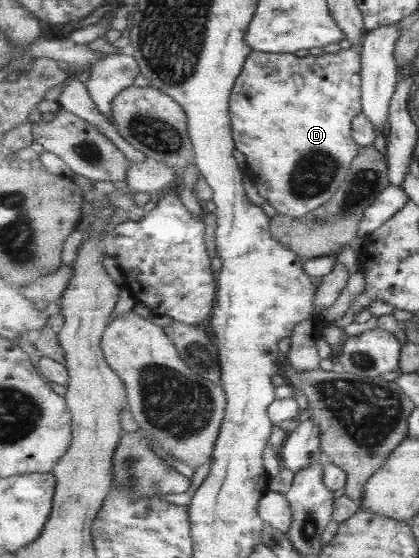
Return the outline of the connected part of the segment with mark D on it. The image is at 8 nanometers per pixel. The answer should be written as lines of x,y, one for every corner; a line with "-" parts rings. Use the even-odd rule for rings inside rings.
353,48
303,58
293,53
253,51
245,62
230,100
233,139
255,174
252,184
280,215
301,218
320,209
349,176
353,160
363,153
352,134
352,123
363,108
361,70
362,54

